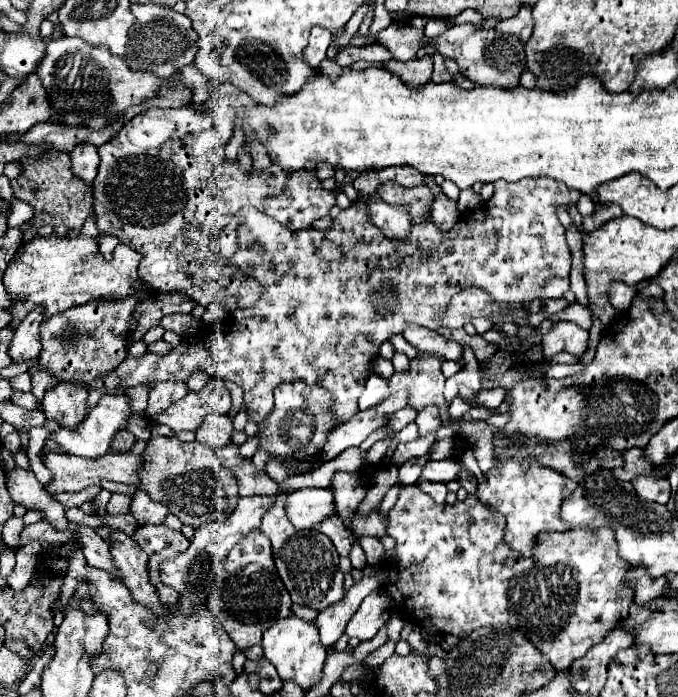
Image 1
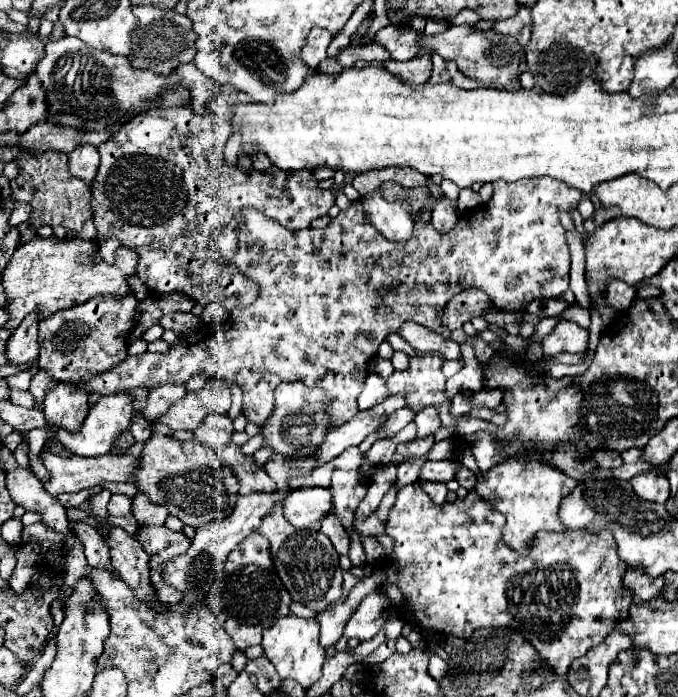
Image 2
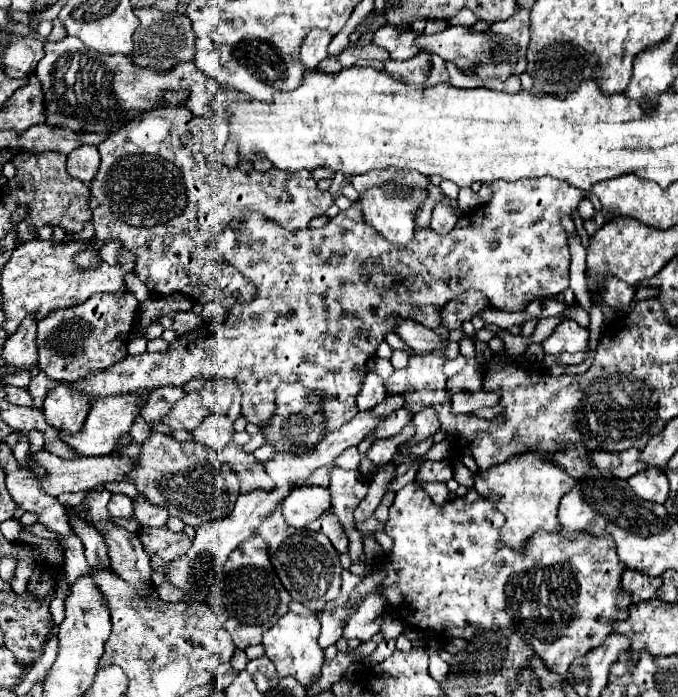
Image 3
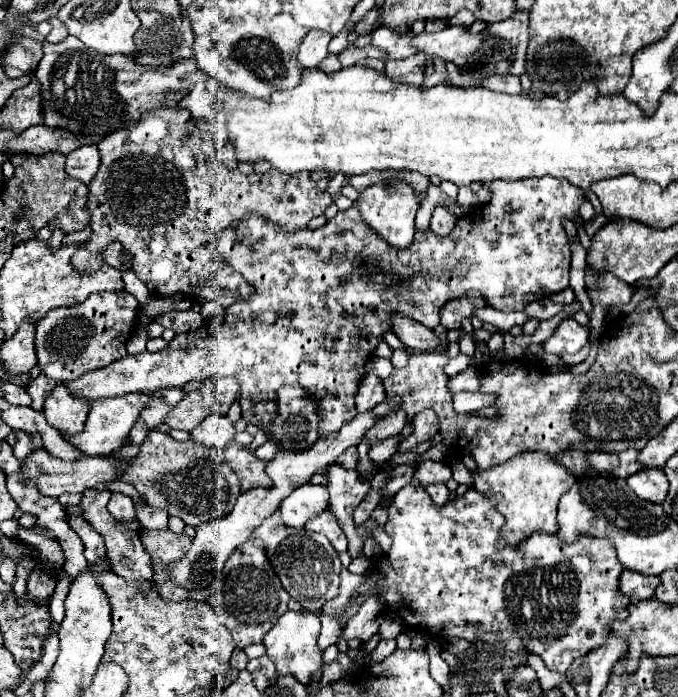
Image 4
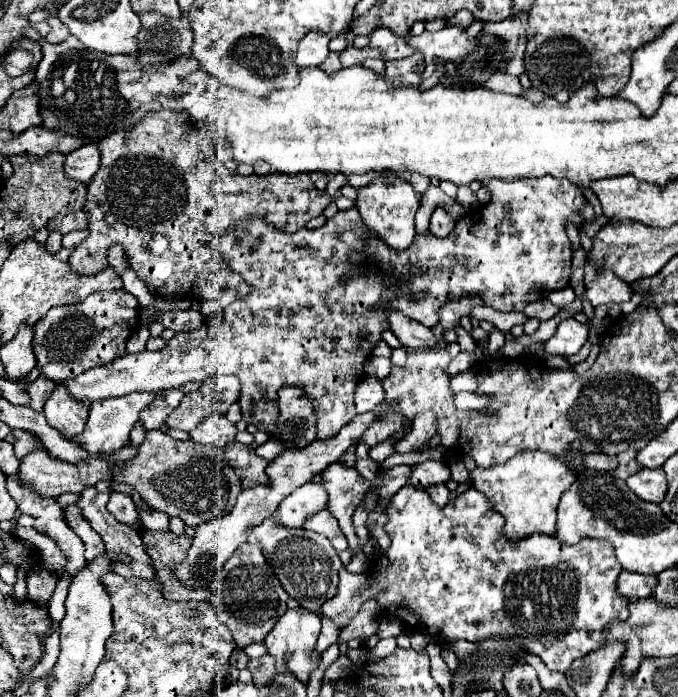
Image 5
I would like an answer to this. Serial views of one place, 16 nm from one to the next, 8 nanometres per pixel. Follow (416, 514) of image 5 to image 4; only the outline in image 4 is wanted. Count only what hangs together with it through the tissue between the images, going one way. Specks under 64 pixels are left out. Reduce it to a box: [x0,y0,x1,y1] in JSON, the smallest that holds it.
[320,484,630,674]

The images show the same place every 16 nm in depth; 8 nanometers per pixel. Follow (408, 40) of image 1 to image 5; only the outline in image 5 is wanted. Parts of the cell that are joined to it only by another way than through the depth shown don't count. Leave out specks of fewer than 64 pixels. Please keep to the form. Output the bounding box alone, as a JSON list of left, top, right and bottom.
[370,28,412,60]

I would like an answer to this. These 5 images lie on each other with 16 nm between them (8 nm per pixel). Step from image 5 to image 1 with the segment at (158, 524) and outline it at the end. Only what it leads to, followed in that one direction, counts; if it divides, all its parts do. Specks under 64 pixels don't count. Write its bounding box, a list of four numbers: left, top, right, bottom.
[132,490,168,526]

